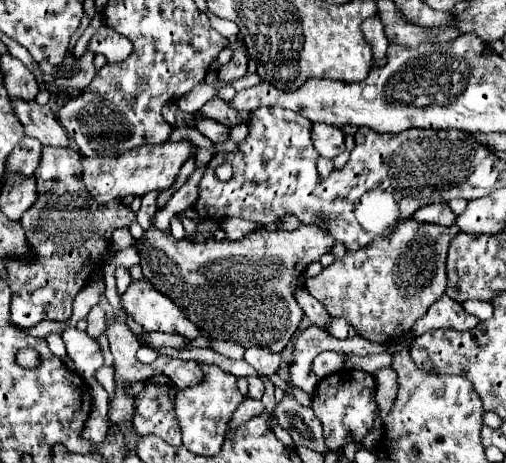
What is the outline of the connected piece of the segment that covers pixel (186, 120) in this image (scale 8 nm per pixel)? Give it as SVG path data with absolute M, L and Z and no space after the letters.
M182 114L182 122L176 122L176 128L174 128L174 132L172 132L172 136L170 136L168 141L174 142L174 140L186 138L186 140L192 140L198 148L206 148L206 150L210 150L212 154L218 154L216 144L214 144L212 140L208 140L208 138L196 128L194 122L196 122L196 120L194 120L194 114L192 114L192 116Z

